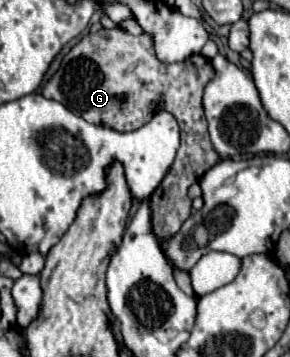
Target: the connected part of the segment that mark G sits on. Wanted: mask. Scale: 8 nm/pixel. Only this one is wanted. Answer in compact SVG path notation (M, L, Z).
M114 27L114 29L102 29L100 33L88 33L78 45L72 47L72 51L62 59L60 69L54 73L54 77L46 83L42 89L42 95L54 101L60 101L68 111L76 113L78 117L86 119L88 123L94 125L104 125L108 129L114 129L118 133L128 131L128 129L138 129L138 123L148 123L152 115L156 113L156 107L162 105L164 111L172 113L180 125L180 149L178 155L162 179L162 185L156 187L156 191L150 197L150 209L152 209L152 233L156 235L160 249L168 249L168 241L178 233L182 223L190 217L190 197L188 197L188 187L198 181L212 165L222 161L222 157L216 153L208 129L206 129L206 119L204 119L204 109L202 109L202 91L206 83L212 79L214 71L210 65L210 59L202 55L192 55L180 63L164 63L156 57L154 41L148 33L142 33L138 37Z

